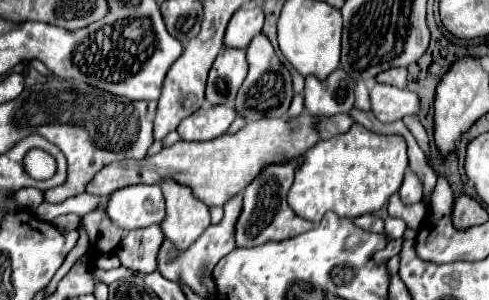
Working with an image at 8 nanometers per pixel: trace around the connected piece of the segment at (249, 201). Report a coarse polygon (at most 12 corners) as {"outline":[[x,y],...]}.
{"outline":[[294,162],[266,166],[244,190],[242,248],[314,228],[286,202]]}

